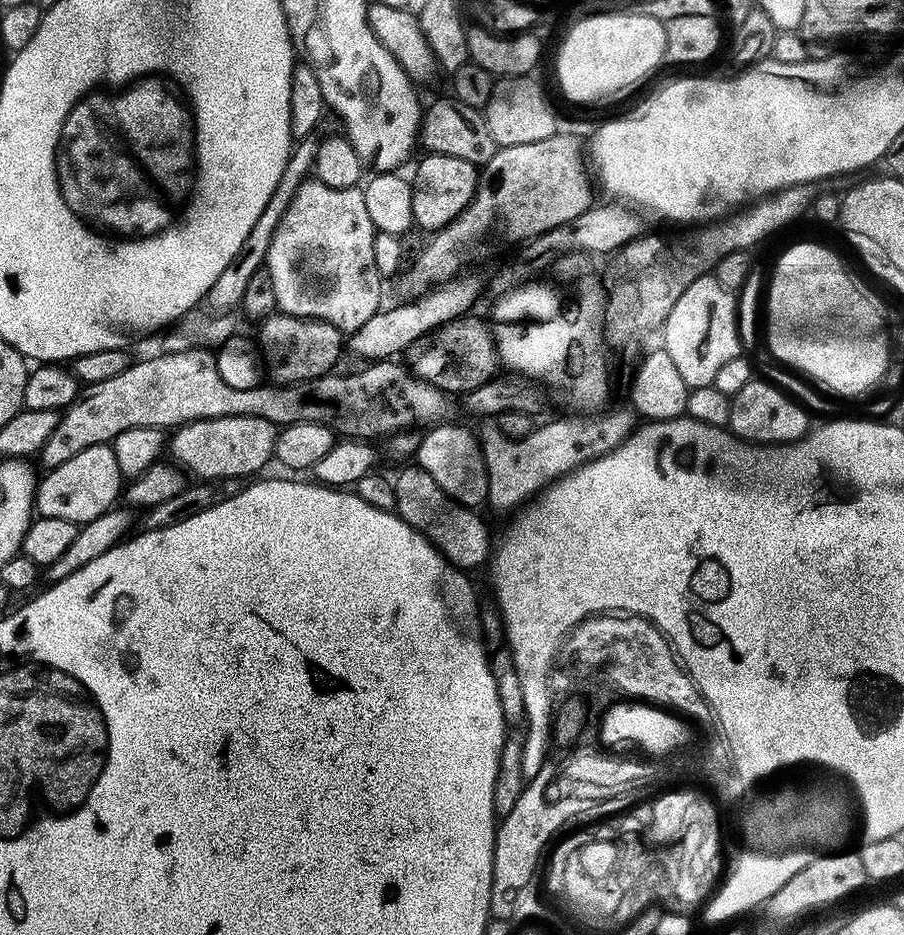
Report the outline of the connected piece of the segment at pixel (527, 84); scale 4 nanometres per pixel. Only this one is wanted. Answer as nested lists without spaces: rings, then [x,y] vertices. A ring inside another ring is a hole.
[[[509,76],[501,79],[493,87],[482,113],[494,142],[501,148],[510,146],[526,146],[526,142],[542,142],[542,138],[556,135],[556,112],[548,101],[540,84],[528,76]]]

